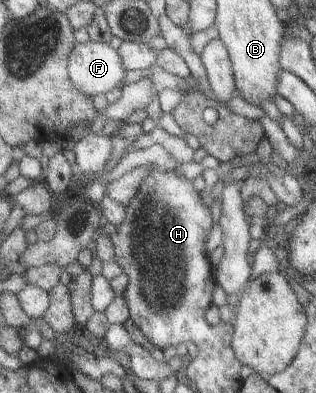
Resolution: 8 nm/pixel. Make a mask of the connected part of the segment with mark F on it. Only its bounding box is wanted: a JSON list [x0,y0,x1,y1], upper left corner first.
[67,40,125,98]

